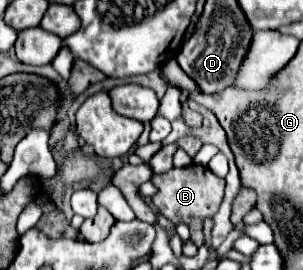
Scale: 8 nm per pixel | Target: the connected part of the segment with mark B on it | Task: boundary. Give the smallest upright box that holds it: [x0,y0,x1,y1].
[152,165,226,247]

